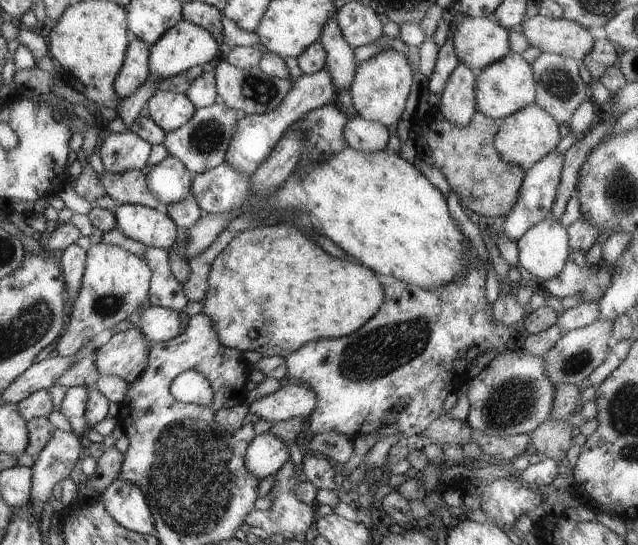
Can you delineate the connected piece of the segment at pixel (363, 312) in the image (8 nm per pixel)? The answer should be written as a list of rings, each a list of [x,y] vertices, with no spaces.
[[[292,224],[252,226],[216,256],[208,276],[208,292],[202,312],[214,322],[218,340],[226,348],[256,351],[263,357],[286,357],[306,342],[320,338],[343,338],[363,326],[384,304],[384,288],[376,273],[355,260],[332,258]]]

